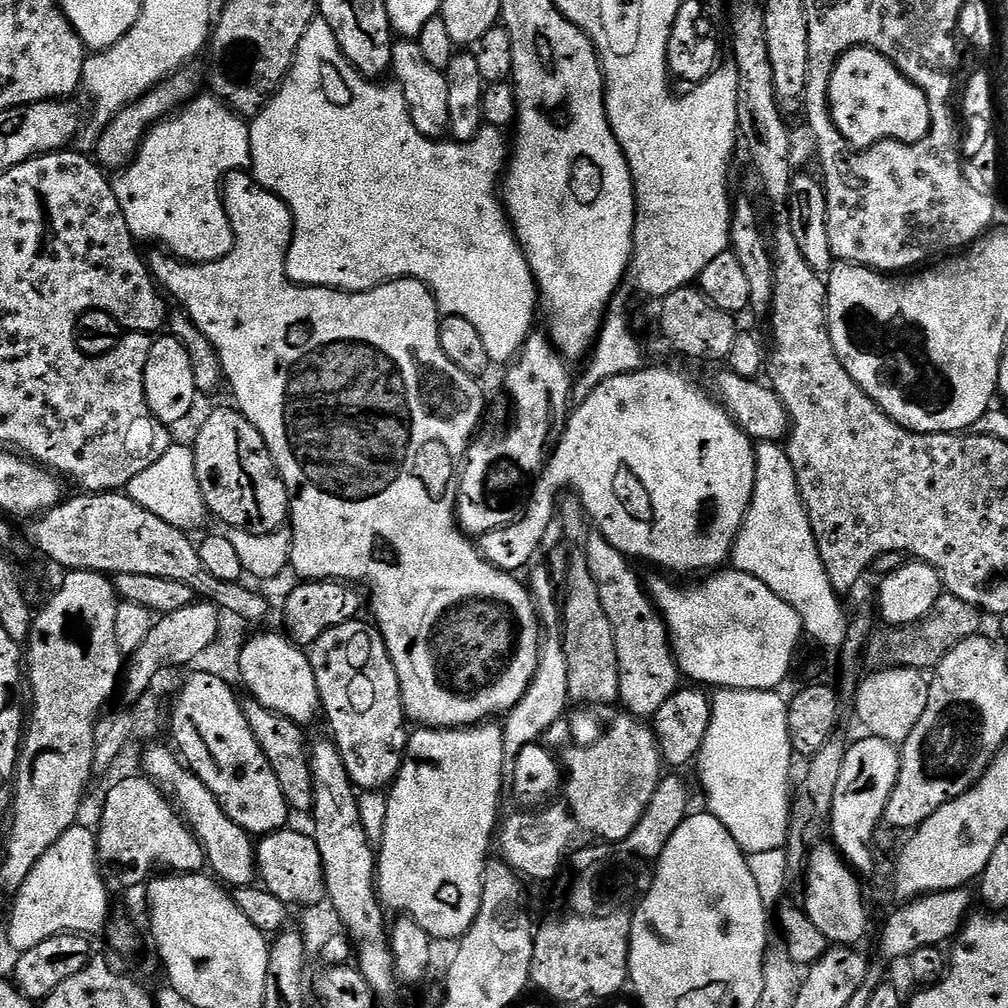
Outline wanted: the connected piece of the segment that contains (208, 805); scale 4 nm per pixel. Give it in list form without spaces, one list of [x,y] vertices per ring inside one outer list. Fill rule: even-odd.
[[[152,744],[143,749],[142,772],[155,780],[170,797],[185,824],[191,828],[204,847],[207,867],[217,881],[233,889],[247,888],[257,879],[256,844],[245,828],[238,826],[220,808],[216,796],[182,763],[181,757],[171,747]]]

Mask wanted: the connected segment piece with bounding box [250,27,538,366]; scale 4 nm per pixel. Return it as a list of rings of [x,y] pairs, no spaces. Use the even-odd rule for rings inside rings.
[[[310,27],[306,34],[302,34],[302,42],[296,51],[296,61],[292,63],[288,77],[284,79],[271,102],[250,120],[250,175],[292,211],[292,241],[286,258],[286,274],[289,280],[293,284],[303,284],[306,288],[336,288],[340,292],[365,292],[388,280],[421,280],[432,291],[436,307],[444,316],[466,318],[466,322],[471,322],[474,330],[482,334],[486,354],[493,365],[511,365],[520,355],[521,346],[533,335],[532,319],[536,316],[538,289],[536,275],[532,273],[532,267],[528,265],[522,246],[516,240],[516,233],[512,231],[512,222],[508,219],[506,205],[502,199],[502,177],[510,159],[510,144],[509,141],[508,144],[504,141],[505,133],[501,129],[484,126],[480,129],[479,135],[468,143],[449,142],[444,138],[431,140],[420,133],[418,126],[414,126],[408,113],[404,91],[399,83],[380,84],[384,82],[363,76],[344,57],[344,51],[340,49],[340,43],[332,28],[325,27],[324,32],[316,31],[315,27]]]

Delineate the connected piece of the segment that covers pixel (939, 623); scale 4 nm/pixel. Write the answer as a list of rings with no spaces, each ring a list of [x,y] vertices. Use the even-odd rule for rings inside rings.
[[[941,593],[938,602],[918,622],[897,625],[892,629],[884,628],[882,632],[873,631],[864,648],[863,663],[865,666],[867,664],[869,671],[886,668],[914,668],[924,672],[935,669],[958,642],[981,633],[982,619],[984,619],[984,614],[979,608],[970,606],[969,603],[955,598],[954,595]]]

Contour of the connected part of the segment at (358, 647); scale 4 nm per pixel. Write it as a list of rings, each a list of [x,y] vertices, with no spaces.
[[[364,618],[347,620],[342,622],[342,626],[326,630],[326,634],[322,634],[310,645],[308,660],[312,664],[314,678],[318,682],[320,707],[323,715],[325,717],[328,715],[328,724],[333,732],[331,735],[346,766],[346,774],[357,789],[378,792],[387,789],[400,772],[400,767],[404,764],[410,728],[404,715],[398,674],[386,650],[386,642],[380,636],[380,629],[365,620]]]

